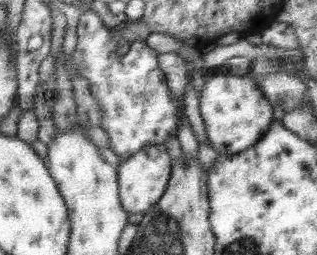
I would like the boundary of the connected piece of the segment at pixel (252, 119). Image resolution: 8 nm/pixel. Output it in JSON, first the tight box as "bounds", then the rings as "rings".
{"bounds":[199,75,274,155],"rings":[[[252,75],[213,76],[202,87],[199,100],[209,143],[219,155],[236,154],[254,146],[274,120],[272,106]]]}

